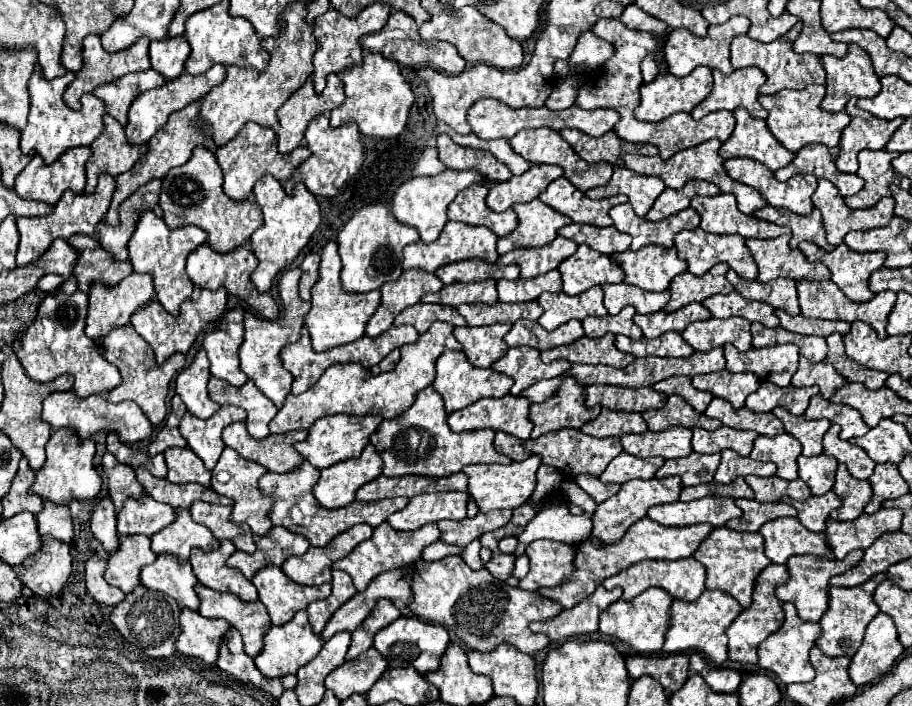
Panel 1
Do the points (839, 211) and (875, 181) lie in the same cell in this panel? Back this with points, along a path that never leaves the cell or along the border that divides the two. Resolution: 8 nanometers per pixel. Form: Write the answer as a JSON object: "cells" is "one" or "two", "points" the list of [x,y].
{"cells":"two","points":[[845,198],[846,205],[852,209],[871,209],[882,197],[891,196]]}

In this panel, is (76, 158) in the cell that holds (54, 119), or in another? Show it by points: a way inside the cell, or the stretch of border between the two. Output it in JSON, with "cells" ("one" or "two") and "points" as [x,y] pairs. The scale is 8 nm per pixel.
{"cells":"two","points":[[35,154],[40,155],[44,163],[51,165],[54,161],[59,160],[64,153],[67,153],[68,149],[90,146]]}

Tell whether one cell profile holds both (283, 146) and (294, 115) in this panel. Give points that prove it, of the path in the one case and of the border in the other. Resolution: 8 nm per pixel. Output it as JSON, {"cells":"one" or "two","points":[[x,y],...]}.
{"cells":"one","points":[[286,128]]}

